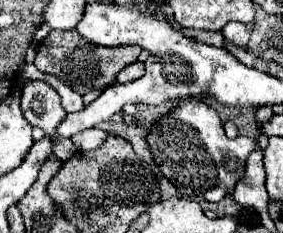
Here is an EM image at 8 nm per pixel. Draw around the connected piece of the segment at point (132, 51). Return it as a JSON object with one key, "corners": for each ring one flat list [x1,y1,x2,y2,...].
{"corners":[[53,29,47,39,39,45,37,57,35,57,35,67,43,73,51,73,57,79,61,79,67,87,77,91,79,95,85,95,97,87,107,87,115,81,117,73,135,63,141,53,139,45,119,45,119,47,99,47,93,45,73,29,73,31,61,31]]}

